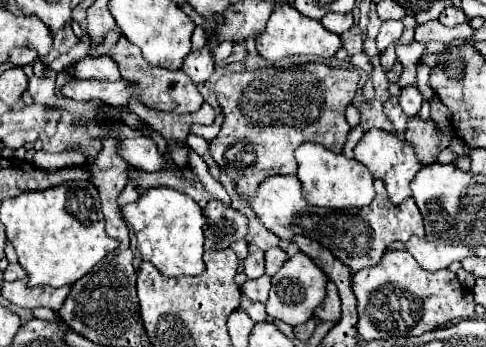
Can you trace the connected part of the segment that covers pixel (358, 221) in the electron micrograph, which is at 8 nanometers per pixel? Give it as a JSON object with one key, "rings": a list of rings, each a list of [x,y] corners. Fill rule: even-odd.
{"rings":[[[272,176],[258,184],[256,196],[240,196],[254,216],[262,222],[266,230],[276,234],[282,240],[292,240],[296,234],[318,240],[326,246],[340,262],[350,266],[352,272],[358,272],[366,266],[376,266],[382,258],[382,252],[392,242],[408,242],[412,234],[424,236],[422,214],[412,198],[406,198],[402,204],[392,204],[386,196],[386,188],[380,180],[374,180],[376,196],[370,206],[360,210],[324,210],[304,202],[300,194],[300,182],[296,176]]]}

